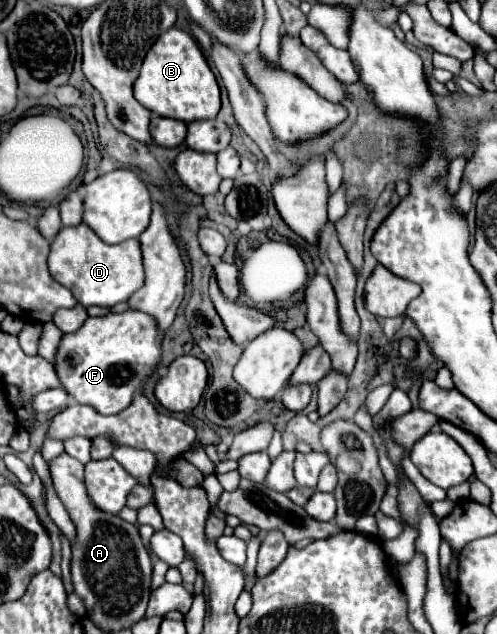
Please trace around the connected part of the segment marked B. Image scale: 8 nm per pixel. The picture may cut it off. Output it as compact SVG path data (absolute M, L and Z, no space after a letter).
M176 27L160 35L148 51L134 83L134 95L148 111L160 117L180 119L184 123L214 119L220 111L220 89L214 73L210 71L196 41Z

